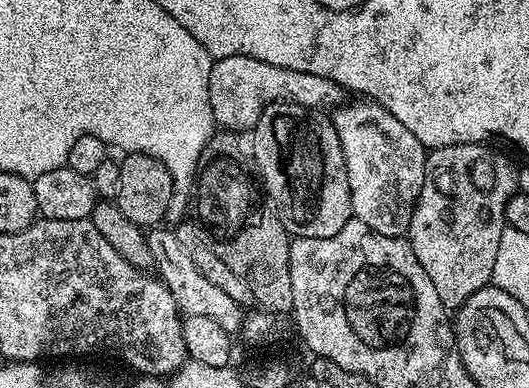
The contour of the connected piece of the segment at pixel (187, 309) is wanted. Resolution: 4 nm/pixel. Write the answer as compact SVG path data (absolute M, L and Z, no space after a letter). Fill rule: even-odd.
M158 225L147 234L146 240L148 249L152 249L154 254L157 276L166 284L172 297L176 297L176 305L183 316L209 317L211 321L217 321L224 328L224 333L228 333L231 337L237 336L242 330L244 307L232 301L219 286L204 277L195 262L188 257L184 247L180 245L175 232L170 227L166 228L166 225Z

